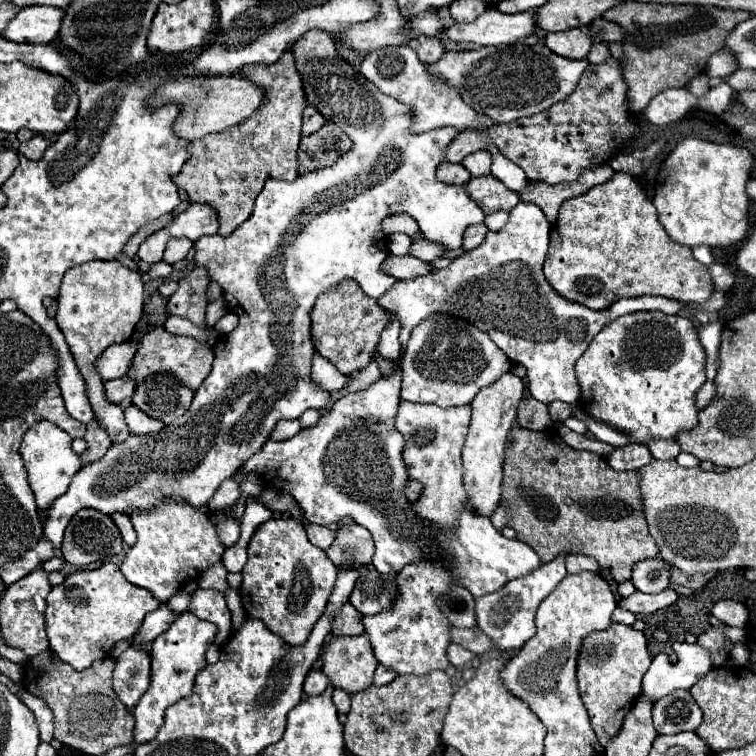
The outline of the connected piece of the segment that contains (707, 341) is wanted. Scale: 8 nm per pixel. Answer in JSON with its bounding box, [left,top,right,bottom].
[698,321,722,379]

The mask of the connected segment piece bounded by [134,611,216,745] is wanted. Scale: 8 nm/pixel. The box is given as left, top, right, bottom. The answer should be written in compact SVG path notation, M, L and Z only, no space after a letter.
M186 611L180 613L174 623L170 625L170 629L162 635L158 635L152 643L152 681L148 691L140 697L138 705L134 707L134 717L136 717L136 727L134 727L134 735L136 735L136 745L152 741L158 733L158 729L164 723L164 711L176 703L178 699L186 697L192 693L192 685L194 685L194 677L196 673L206 665L204 653L208 649L208 645L214 641L216 635L216 625L204 619L198 619L194 613Z

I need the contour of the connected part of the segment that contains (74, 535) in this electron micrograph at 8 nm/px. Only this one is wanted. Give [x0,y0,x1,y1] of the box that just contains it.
[62,509,124,565]

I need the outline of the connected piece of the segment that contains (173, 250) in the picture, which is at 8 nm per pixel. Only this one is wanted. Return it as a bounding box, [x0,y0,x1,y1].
[164,238,193,263]

